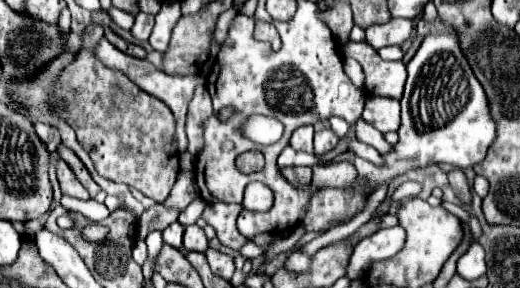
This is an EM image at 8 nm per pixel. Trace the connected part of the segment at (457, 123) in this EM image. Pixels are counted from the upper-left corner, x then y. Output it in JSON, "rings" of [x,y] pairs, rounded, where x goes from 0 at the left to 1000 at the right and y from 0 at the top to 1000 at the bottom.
{"rings":[[[854,111],[842,125],[823,118],[815,132],[800,194],[785,215],[785,278],[781,278],[769,361],[773,361],[773,403],[769,403],[769,444],[765,444],[765,493],[754,507],[750,528],[735,535],[742,576],[719,576],[700,549],[681,549],[688,611],[681,618],[681,632],[673,632],[669,653],[696,660],[700,646],[696,674],[708,681],[735,639],[781,604],[785,590],[819,583],[827,569],[869,569],[881,583],[908,583],[935,549],[935,528],[954,479],[954,431],[950,431],[950,410],[942,403],[938,340],[931,326],[927,292],[915,278],[912,250],[904,243],[896,201],[885,188],[885,160],[873,111]]]}

